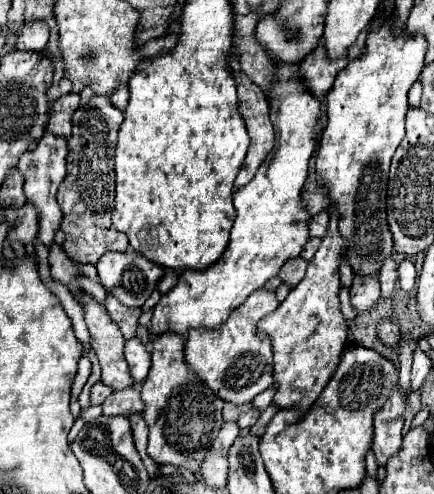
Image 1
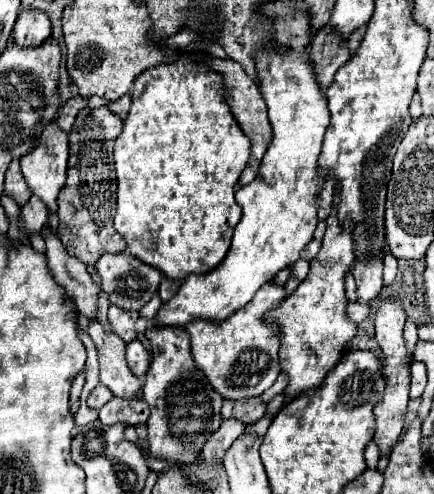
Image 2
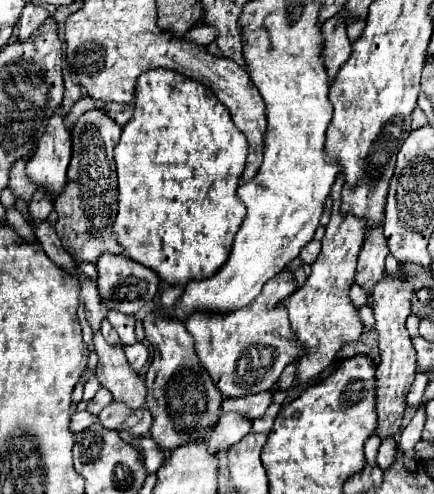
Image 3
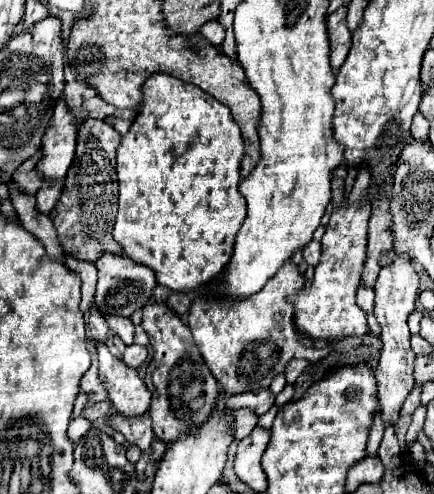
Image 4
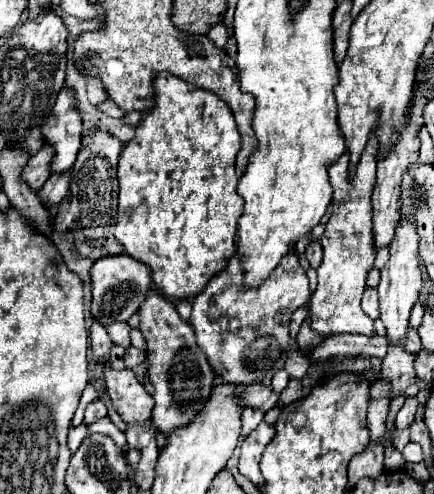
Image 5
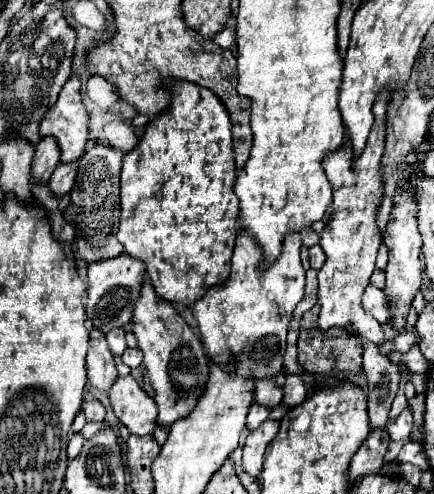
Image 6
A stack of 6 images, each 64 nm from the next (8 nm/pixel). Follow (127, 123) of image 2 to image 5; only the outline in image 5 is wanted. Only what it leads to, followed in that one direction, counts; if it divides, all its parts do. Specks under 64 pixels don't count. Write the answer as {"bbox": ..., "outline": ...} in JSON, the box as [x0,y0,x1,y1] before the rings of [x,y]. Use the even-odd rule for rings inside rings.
{"bbox":[116,76,244,298],"outline":[[[156,76],[156,80],[152,82],[154,86],[154,106],[142,116],[140,124],[136,126],[136,134],[134,138],[124,144],[122,152],[120,152],[120,162],[118,162],[118,182],[120,182],[120,204],[118,204],[118,222],[116,222],[116,240],[124,246],[126,254],[132,256],[134,260],[140,260],[142,264],[150,266],[152,270],[152,280],[156,286],[160,286],[160,290],[170,296],[170,298],[190,298],[196,296],[198,292],[202,292],[208,284],[208,280],[212,280],[212,276],[216,276],[220,270],[224,270],[228,266],[228,260],[234,256],[236,252],[236,230],[238,230],[238,220],[242,216],[242,208],[244,208],[244,198],[236,192],[238,186],[238,176],[236,176],[236,154],[240,150],[240,134],[234,122],[234,116],[228,108],[228,104],[224,104],[218,96],[210,96],[206,90],[194,88],[190,84],[186,84],[184,80],[176,78],[176,76]]]}

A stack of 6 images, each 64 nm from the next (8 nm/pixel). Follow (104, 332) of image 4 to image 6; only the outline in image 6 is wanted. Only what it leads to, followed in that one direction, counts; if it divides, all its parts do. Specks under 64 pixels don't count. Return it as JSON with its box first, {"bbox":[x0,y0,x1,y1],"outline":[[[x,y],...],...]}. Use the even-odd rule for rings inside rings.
{"bbox":[86,328,118,392],"outline":[[[92,328],[90,332],[90,346],[86,354],[86,370],[88,370],[88,380],[92,386],[108,392],[110,384],[118,376],[114,356],[108,352],[108,342],[106,336],[100,334],[98,328]]]}

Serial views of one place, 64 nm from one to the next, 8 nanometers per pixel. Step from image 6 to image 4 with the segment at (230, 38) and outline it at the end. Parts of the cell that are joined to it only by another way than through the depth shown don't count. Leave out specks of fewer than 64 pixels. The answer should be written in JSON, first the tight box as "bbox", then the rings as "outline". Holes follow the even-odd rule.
{"bbox":[198,20,224,46],"outline":[[[212,20],[212,22],[206,22],[202,28],[200,28],[200,32],[198,32],[202,38],[206,38],[210,44],[214,44],[214,46],[220,46],[222,44],[222,40],[224,40],[224,28],[220,28],[220,24],[216,22],[216,20]]]}

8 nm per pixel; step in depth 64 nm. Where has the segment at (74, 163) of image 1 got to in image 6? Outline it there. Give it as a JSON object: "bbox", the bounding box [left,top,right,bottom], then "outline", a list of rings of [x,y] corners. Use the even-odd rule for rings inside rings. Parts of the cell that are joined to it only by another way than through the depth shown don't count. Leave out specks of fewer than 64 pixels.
{"bbox":[64,142,124,264],"outline":[[[94,142],[92,148],[88,148],[80,156],[80,170],[76,176],[76,184],[70,190],[70,206],[64,210],[64,220],[74,226],[76,232],[76,254],[86,260],[88,264],[106,260],[106,258],[116,258],[124,252],[124,246],[116,240],[116,228],[120,224],[120,166],[122,166],[122,152],[118,148],[108,148],[106,144]]]}

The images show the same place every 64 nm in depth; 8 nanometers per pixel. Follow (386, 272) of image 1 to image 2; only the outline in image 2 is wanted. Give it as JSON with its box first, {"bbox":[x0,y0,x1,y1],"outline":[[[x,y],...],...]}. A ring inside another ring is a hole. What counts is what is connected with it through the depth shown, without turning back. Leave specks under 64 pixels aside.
{"bbox":[384,254,398,286],"outline":[[[386,254],[386,256],[384,256],[384,286],[392,286],[396,274],[398,274],[396,258],[394,258],[392,254]]]}

